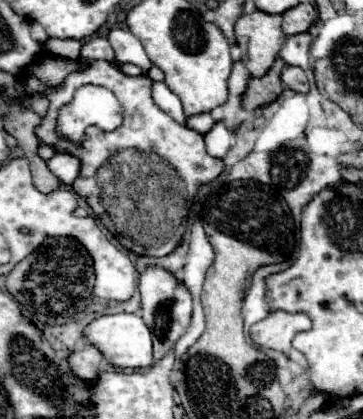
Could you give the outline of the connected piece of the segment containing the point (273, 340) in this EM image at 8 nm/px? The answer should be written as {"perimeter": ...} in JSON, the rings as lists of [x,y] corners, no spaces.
{"perimeter":[[[276,310],[272,314],[268,314],[264,320],[256,322],[250,328],[250,336],[254,340],[254,344],[258,344],[260,348],[272,348],[278,352],[284,352],[286,356],[296,356],[296,350],[292,348],[292,338],[302,332],[308,330],[310,318],[304,312],[282,312]]]}

